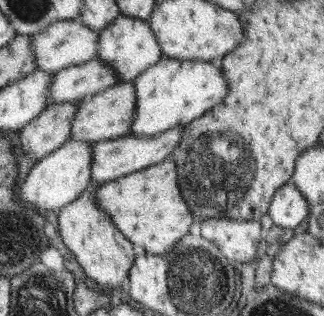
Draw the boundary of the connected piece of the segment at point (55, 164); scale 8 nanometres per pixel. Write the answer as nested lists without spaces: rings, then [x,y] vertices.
[[[70,139],[58,151],[40,160],[33,167],[24,182],[18,186],[20,200],[32,204],[38,210],[54,212],[56,216],[62,208],[74,203],[90,186],[91,182],[91,144]]]

